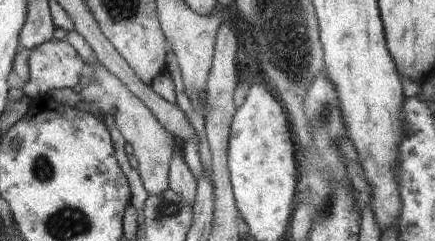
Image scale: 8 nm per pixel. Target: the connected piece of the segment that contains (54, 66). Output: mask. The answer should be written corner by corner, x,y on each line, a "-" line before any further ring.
53,39
32,50
27,91
31,96
47,95
52,89
75,87
88,72
77,51
65,40

